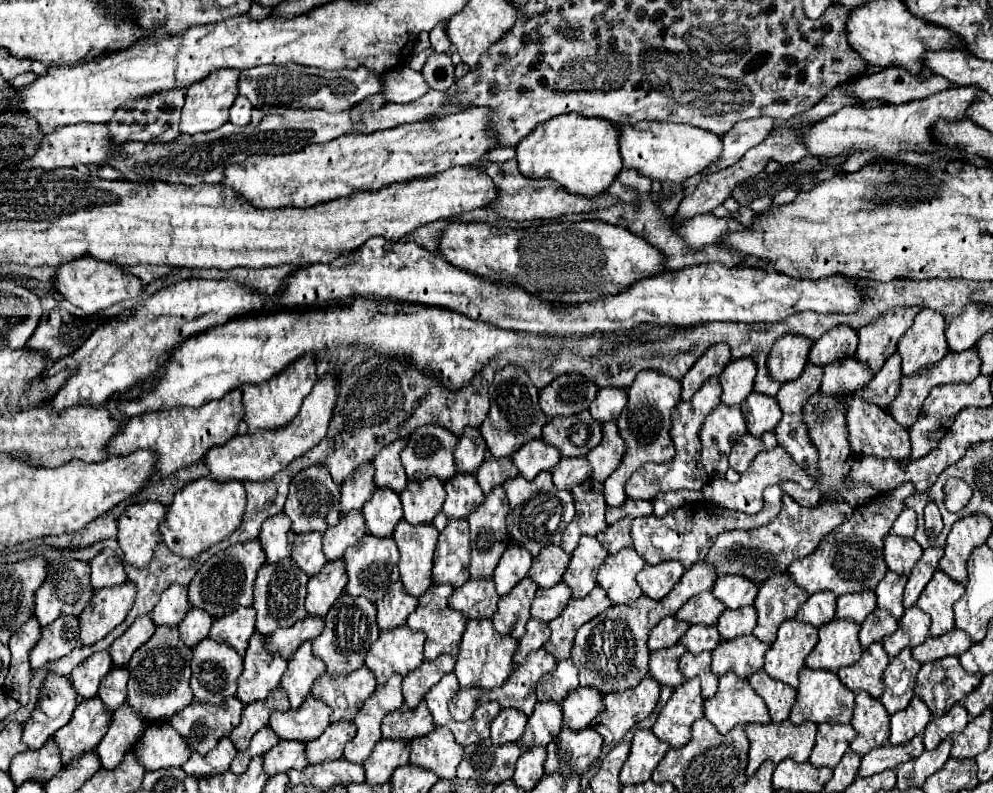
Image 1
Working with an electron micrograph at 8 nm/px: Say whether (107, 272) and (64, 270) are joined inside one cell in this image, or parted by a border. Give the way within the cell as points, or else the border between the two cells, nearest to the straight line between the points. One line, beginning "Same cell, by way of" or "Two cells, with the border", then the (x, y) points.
Same cell, by way of (94, 279), (76, 285)

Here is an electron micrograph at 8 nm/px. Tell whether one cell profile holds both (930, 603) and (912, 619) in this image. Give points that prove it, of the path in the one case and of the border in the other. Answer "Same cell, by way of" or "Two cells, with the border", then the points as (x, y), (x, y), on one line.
Two cells, with the border (916, 606), (919, 609), (921, 609), (921, 611), (927, 613), (927, 615), (929, 615), (929, 617), (931, 618), (929, 627), (930, 636)

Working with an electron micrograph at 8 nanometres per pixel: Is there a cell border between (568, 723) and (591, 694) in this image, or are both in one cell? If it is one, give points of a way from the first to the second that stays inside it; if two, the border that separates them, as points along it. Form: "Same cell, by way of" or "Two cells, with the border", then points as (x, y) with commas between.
Same cell, by way of (574, 710)

